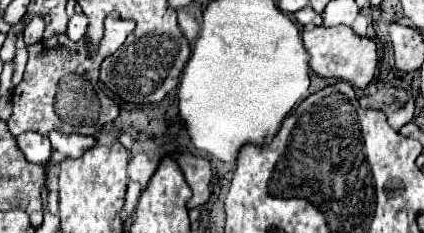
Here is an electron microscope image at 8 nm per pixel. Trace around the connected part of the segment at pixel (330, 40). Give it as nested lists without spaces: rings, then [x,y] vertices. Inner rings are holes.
[[[314,26],[304,30],[302,40],[304,40],[304,48],[310,54],[310,68],[318,76],[346,80],[354,88],[366,88],[368,82],[374,78],[374,72],[378,66],[376,44],[370,38],[356,36],[348,26],[334,26],[334,28]]]

